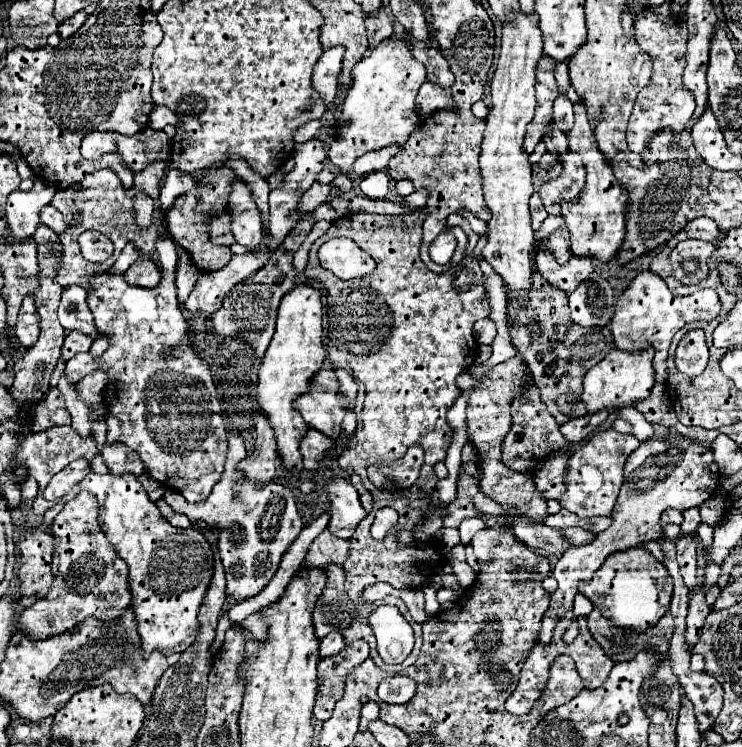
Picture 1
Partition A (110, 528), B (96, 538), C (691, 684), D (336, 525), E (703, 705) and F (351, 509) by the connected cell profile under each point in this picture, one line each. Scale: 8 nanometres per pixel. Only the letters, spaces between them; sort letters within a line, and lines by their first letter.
A
B
C E
D F

